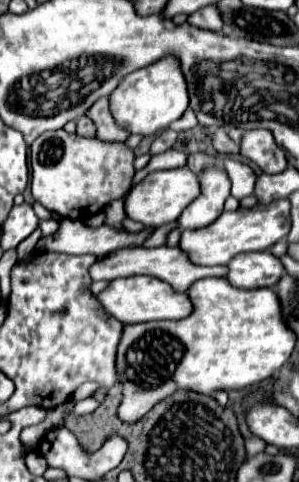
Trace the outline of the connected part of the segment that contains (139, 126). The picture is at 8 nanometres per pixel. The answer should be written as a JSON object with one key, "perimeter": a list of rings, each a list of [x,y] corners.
{"perimeter":[[[162,59],[158,63],[152,63],[150,67],[126,75],[126,79],[122,79],[122,83],[110,93],[112,117],[122,129],[130,131],[132,135],[142,137],[156,135],[158,131],[168,129],[172,121],[180,119],[186,109],[188,109],[186,81],[174,59]]]}

